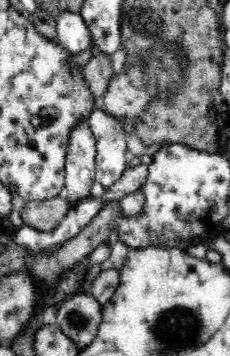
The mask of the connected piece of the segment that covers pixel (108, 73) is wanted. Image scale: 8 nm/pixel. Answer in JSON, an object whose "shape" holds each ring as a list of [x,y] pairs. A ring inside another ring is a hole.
{"shape":[[[94,49],[93,57],[83,66],[83,78],[89,82],[89,89],[96,100],[104,96],[110,78],[114,76],[114,67],[110,54]]]}

